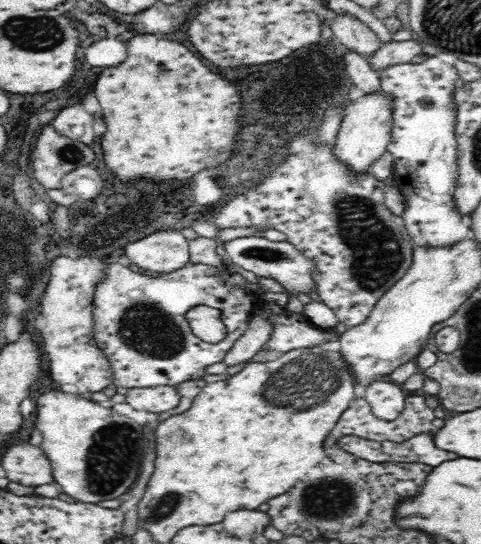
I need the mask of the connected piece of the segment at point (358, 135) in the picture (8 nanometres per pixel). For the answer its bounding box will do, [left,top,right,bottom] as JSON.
[334,88,394,174]

